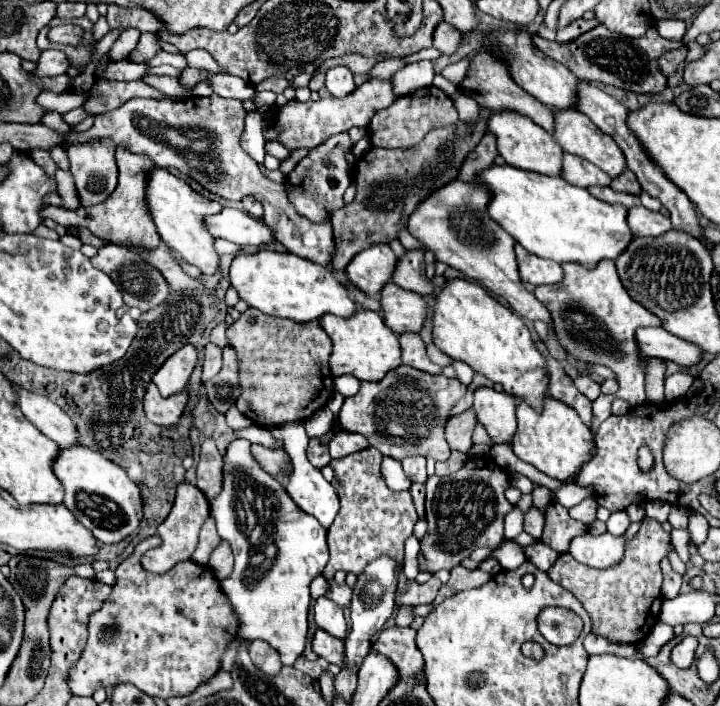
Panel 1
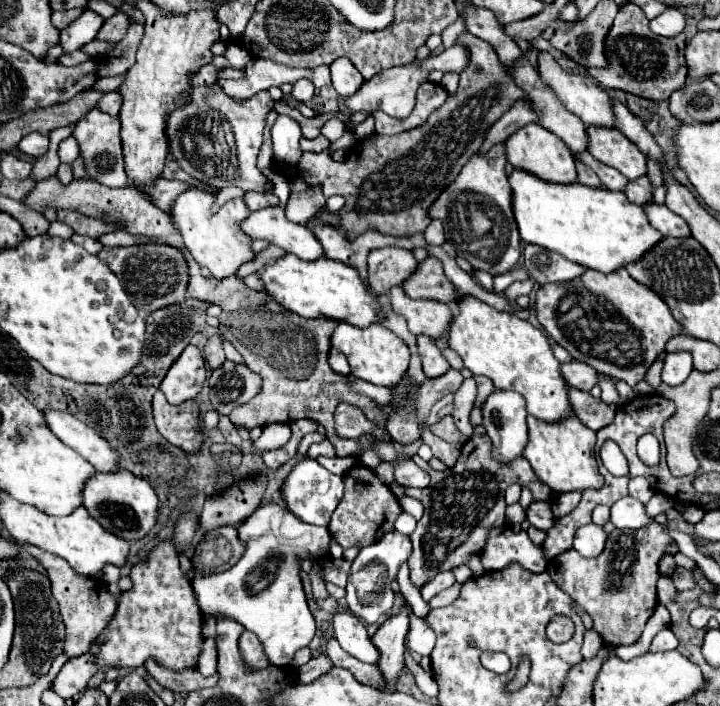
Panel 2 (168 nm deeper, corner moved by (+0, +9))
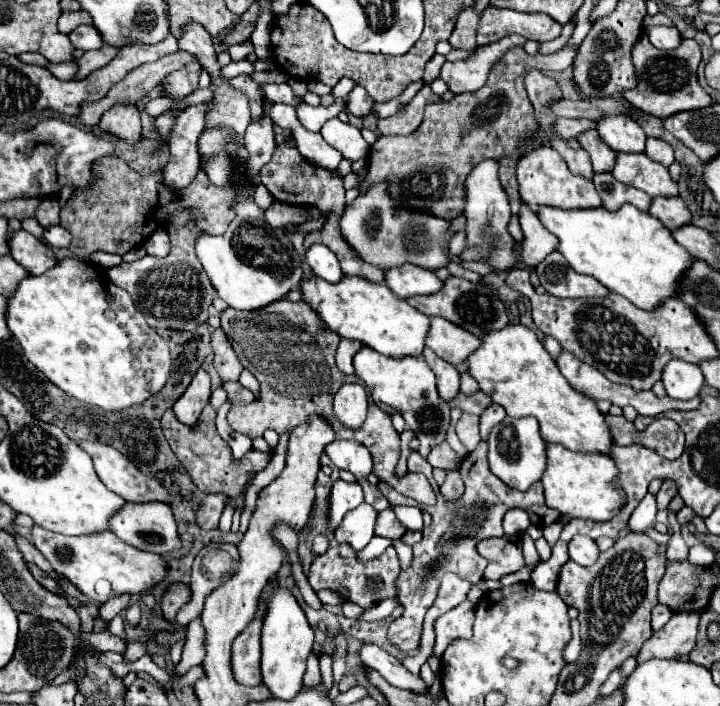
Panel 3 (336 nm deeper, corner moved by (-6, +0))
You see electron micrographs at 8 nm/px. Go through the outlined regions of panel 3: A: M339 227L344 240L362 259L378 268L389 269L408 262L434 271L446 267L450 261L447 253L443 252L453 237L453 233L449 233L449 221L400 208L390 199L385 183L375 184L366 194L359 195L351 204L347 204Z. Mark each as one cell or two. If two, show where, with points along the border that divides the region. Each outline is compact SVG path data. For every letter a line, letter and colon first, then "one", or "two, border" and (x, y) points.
A: one

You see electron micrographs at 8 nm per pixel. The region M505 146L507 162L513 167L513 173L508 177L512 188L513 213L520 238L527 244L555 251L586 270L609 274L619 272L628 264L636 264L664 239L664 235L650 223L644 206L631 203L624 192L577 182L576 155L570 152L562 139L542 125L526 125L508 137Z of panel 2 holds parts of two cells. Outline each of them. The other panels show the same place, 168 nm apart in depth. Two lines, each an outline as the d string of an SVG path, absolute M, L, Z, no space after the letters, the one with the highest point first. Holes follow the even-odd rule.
M530 124L508 137L505 142L507 162L513 169L522 169L537 176L548 184L568 185L577 182L575 166L576 155L570 152L562 139L542 127L540 124Z
M513 169L508 178L520 238L527 244L555 251L586 270L593 269L605 274L619 272L620 268L626 268L628 264L636 264L664 239L664 235L650 223L644 206L631 203L624 192L610 191L603 186L589 187L579 182L568 185L548 184L522 169Z

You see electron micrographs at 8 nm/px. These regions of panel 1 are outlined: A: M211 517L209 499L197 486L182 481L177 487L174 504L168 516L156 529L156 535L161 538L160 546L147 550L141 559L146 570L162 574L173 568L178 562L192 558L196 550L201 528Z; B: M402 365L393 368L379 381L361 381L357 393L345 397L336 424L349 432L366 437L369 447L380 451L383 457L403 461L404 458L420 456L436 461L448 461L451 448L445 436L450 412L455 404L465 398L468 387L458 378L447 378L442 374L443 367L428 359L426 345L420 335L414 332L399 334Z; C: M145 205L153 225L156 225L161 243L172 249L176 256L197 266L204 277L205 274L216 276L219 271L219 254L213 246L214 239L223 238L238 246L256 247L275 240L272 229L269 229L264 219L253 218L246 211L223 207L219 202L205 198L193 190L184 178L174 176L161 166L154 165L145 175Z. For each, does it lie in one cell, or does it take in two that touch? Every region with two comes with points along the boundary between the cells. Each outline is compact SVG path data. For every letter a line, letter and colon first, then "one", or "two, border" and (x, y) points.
A: one
B: two, border (402, 365), (411, 365), (429, 373), (441, 373)
C: two, border (222, 206), (219, 211), (208, 214), (202, 220), (203, 225), (214, 238)

